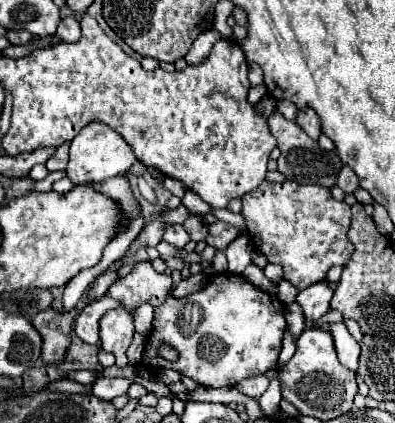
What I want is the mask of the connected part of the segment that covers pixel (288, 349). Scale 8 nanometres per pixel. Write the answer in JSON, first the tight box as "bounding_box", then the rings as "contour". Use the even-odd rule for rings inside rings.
{"bounding_box":[279,332,295,368],"contour":[[[285,332],[285,338],[283,338],[283,350],[281,350],[281,356],[279,356],[279,368],[293,356],[295,352],[295,338],[289,336],[289,332]]]}

